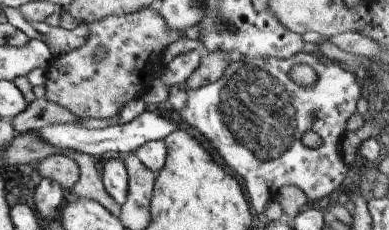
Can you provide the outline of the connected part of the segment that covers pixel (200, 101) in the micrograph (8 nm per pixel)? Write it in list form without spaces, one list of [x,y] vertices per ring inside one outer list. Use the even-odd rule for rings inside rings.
[[[299,52],[286,60],[243,57],[232,61],[221,79],[206,86],[194,90],[185,84],[172,85],[168,100],[177,113],[213,145],[223,163],[241,177],[250,205],[261,213],[265,211],[267,202],[276,199],[278,189],[283,186],[298,187],[311,203],[341,187],[349,165],[340,154],[340,142],[347,133],[349,117],[357,111],[360,95],[361,89],[355,81],[354,71],[334,61],[321,63],[315,53]],[[303,64],[310,65],[318,75],[317,81],[307,87],[297,85],[290,76],[293,66]],[[307,131],[315,131],[321,137],[319,147],[309,148],[303,144],[301,137]]]

